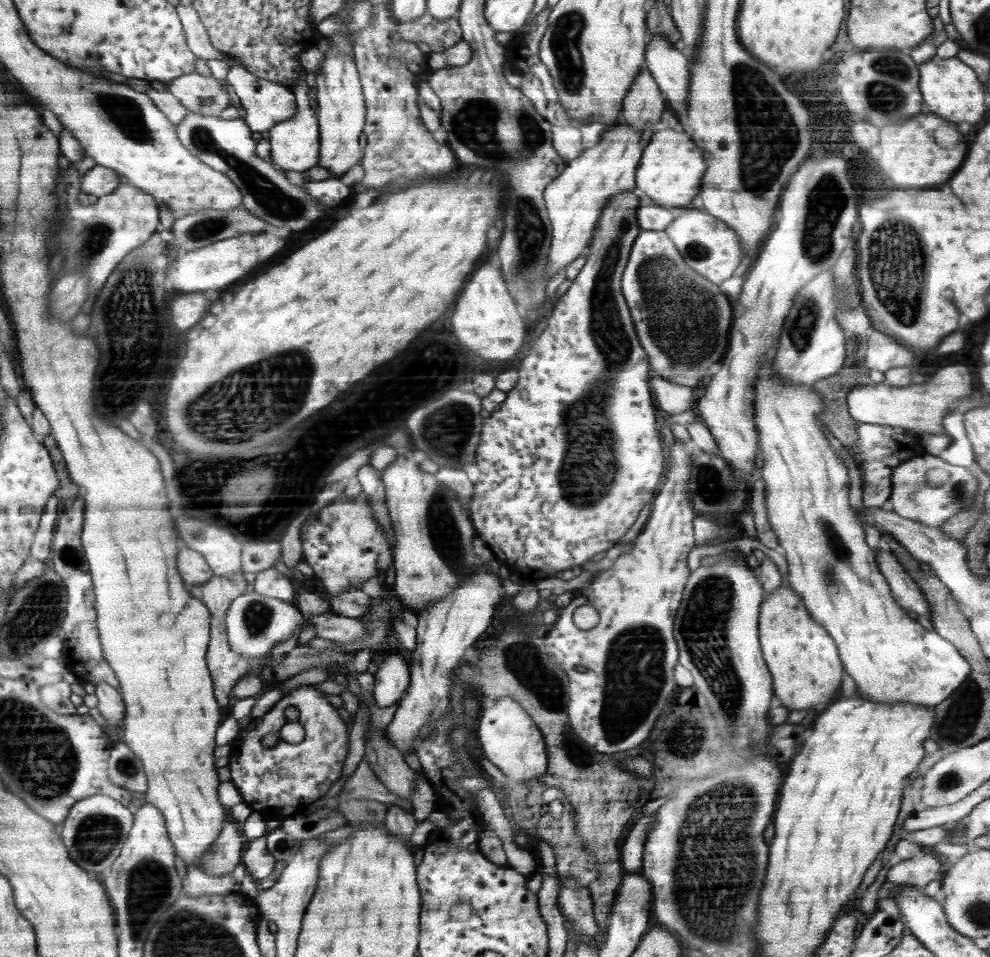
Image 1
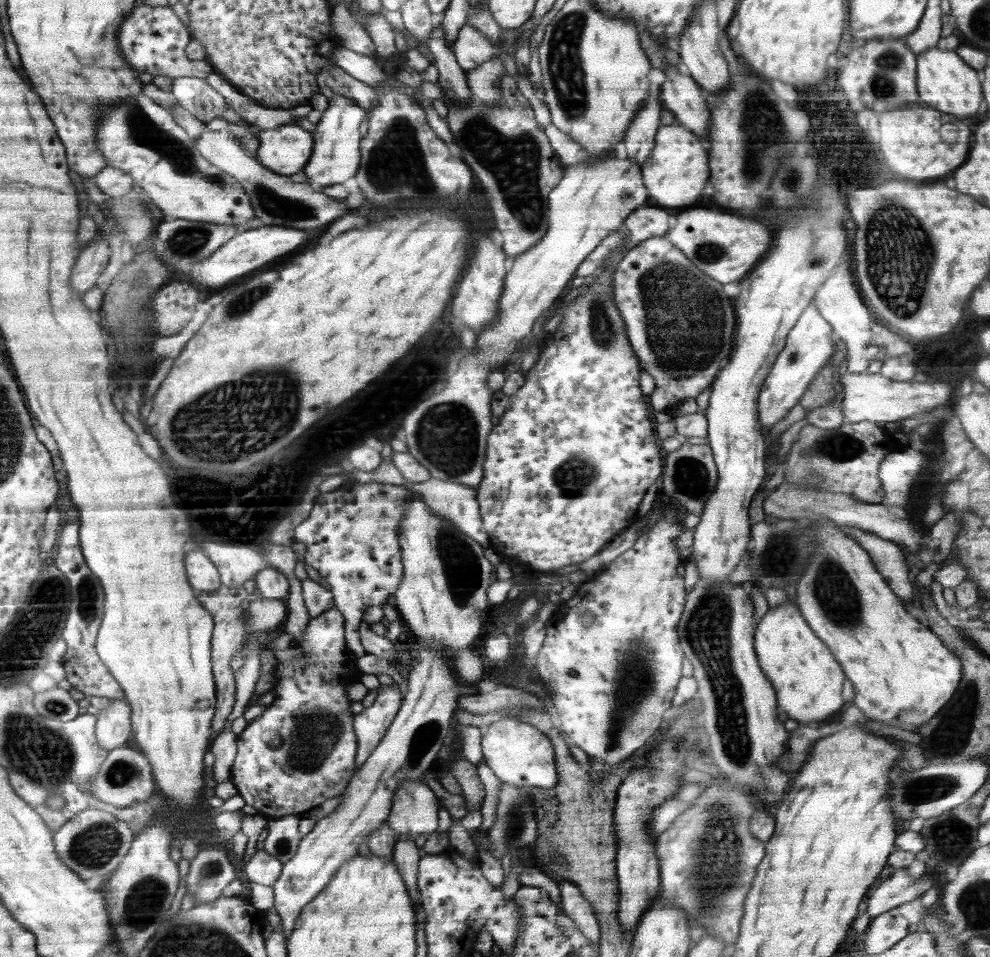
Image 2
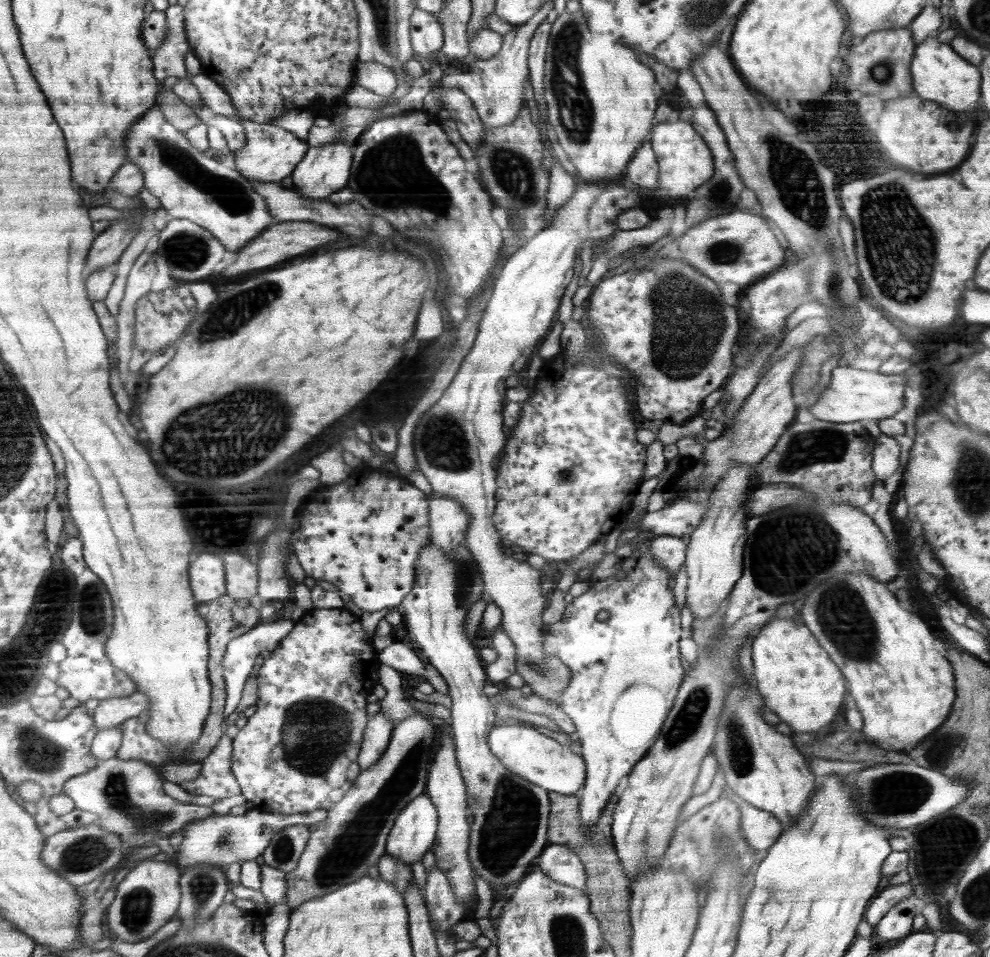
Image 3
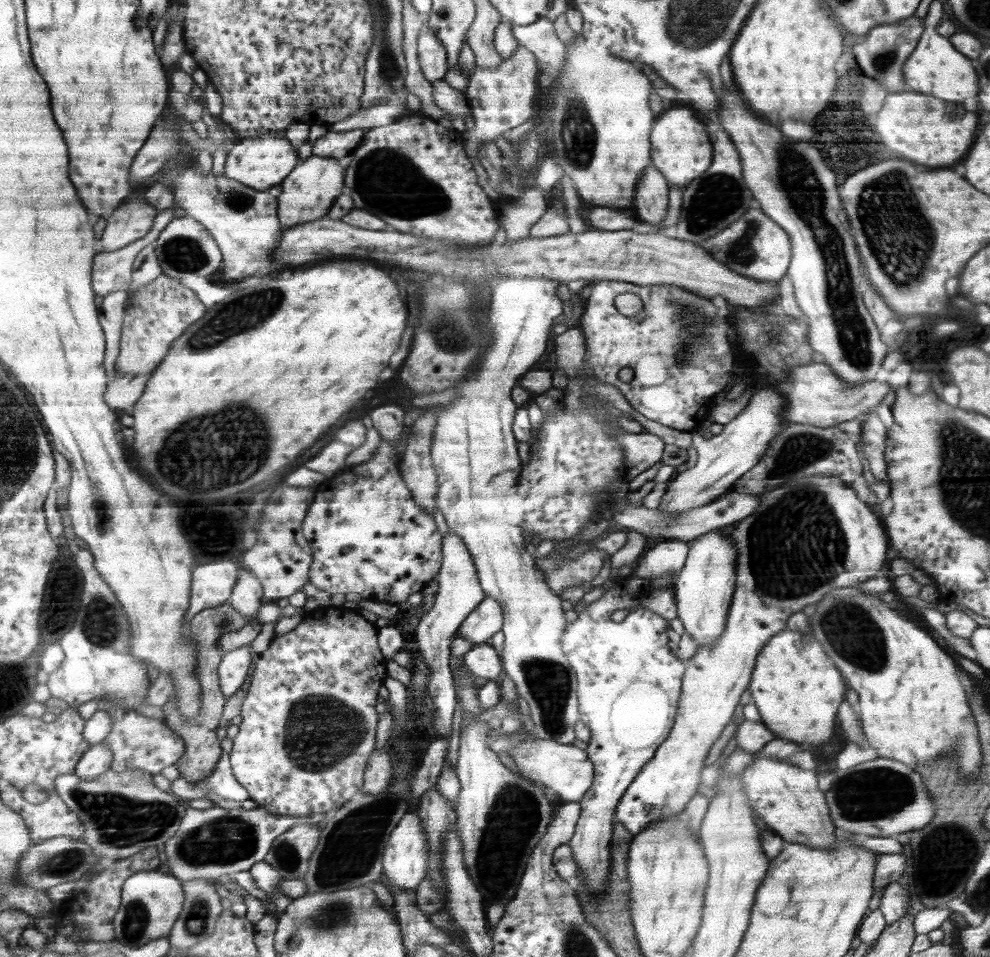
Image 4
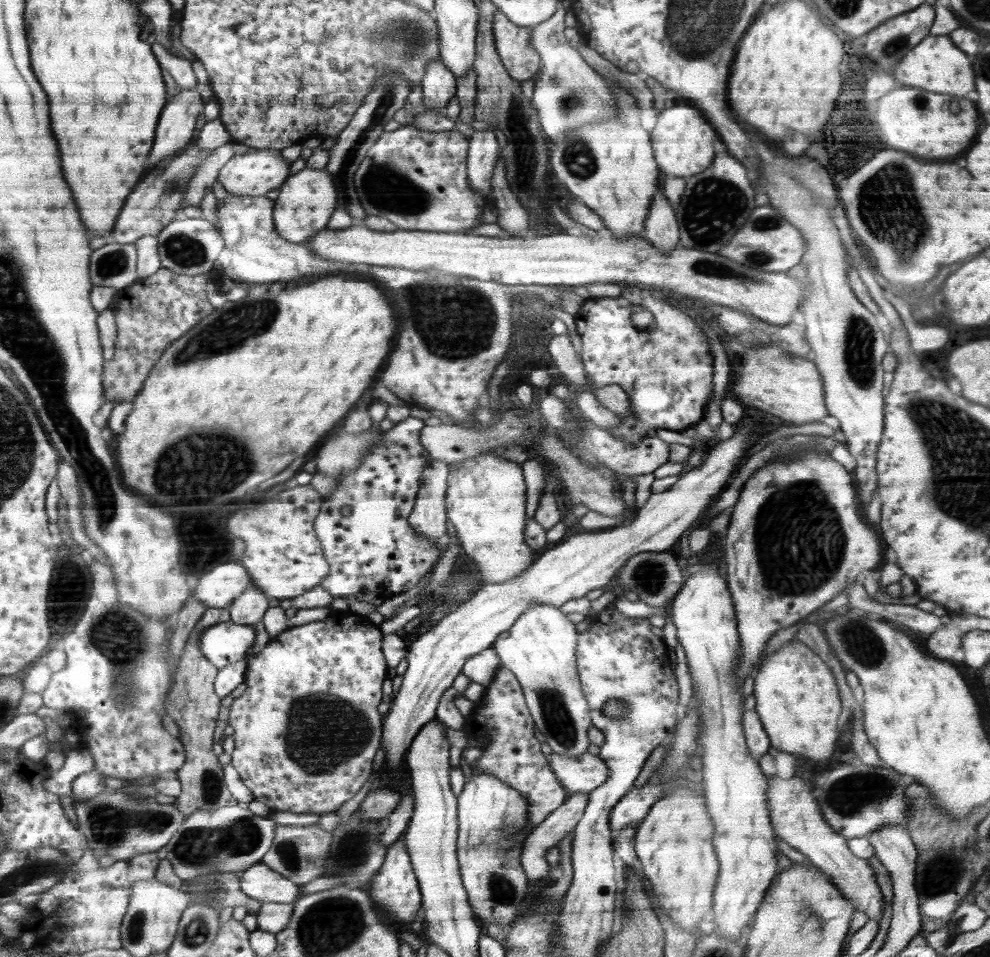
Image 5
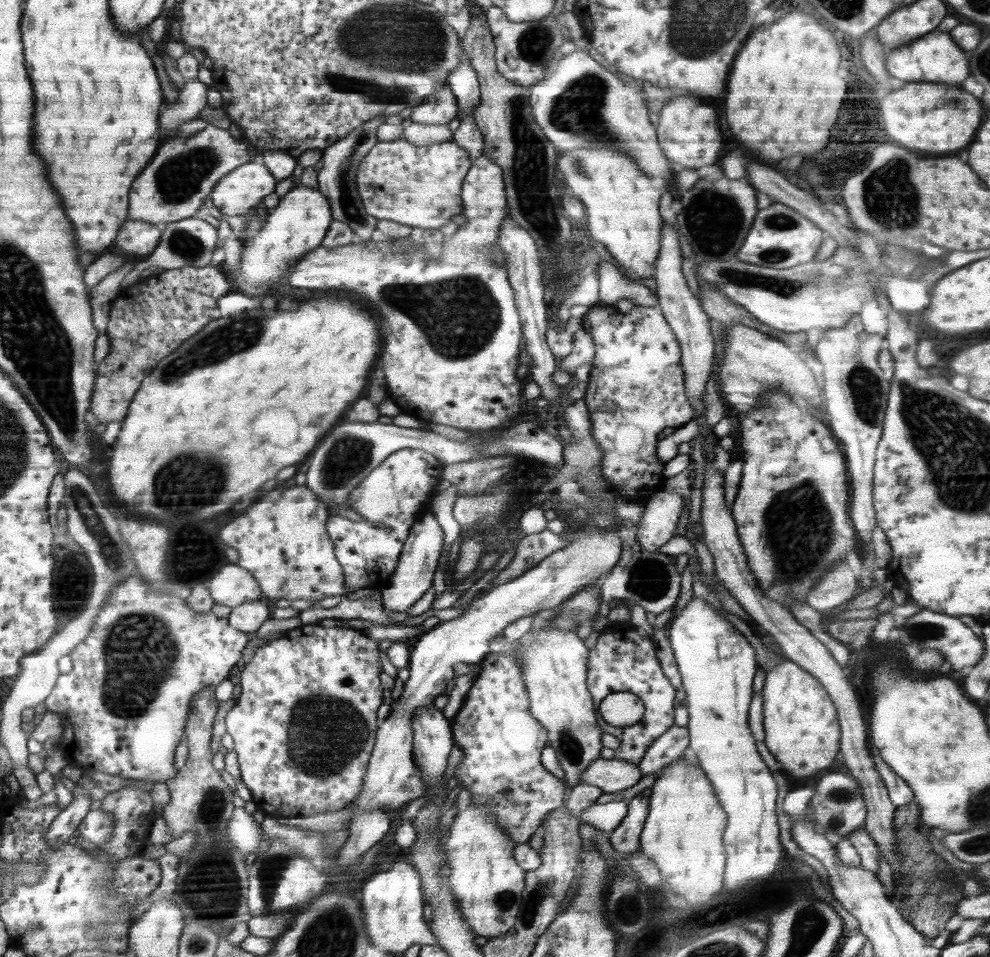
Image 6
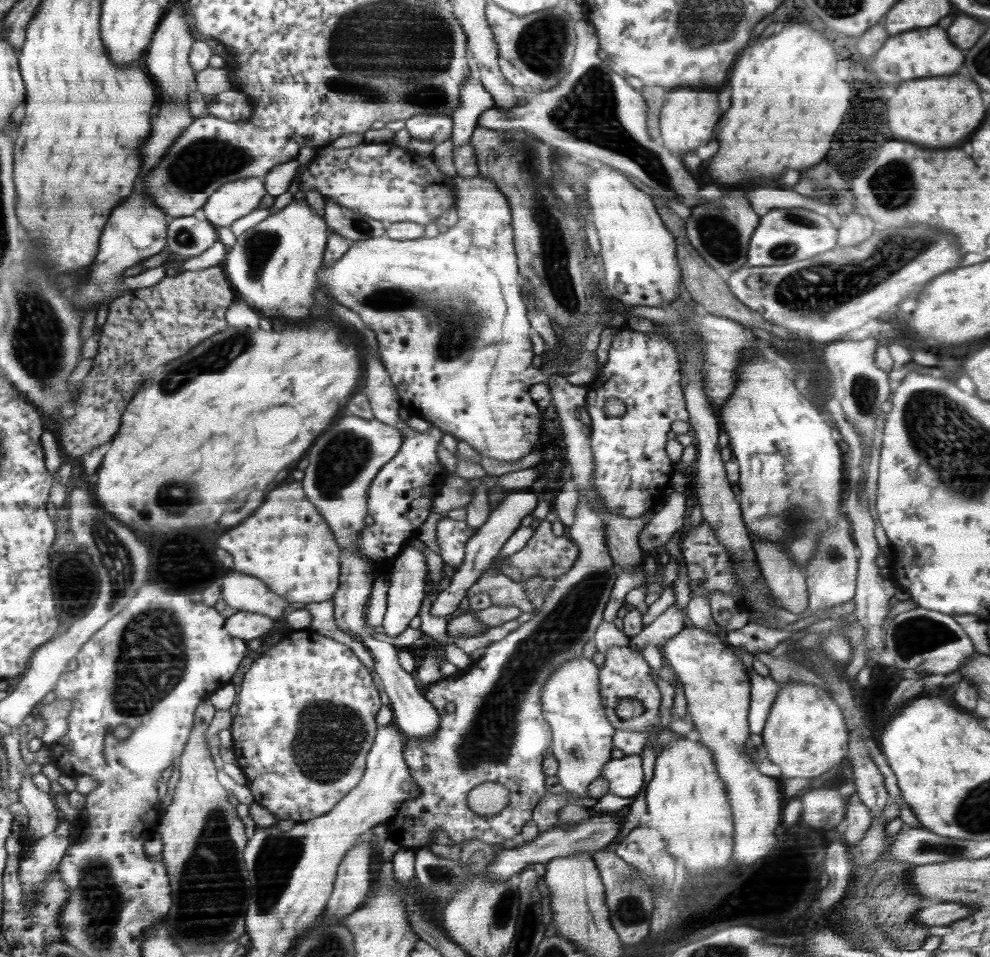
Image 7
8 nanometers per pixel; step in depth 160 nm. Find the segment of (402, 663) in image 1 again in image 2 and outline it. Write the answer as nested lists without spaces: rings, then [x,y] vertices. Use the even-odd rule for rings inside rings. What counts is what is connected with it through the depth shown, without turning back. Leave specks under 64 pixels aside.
[[[395,682],[391,686],[380,686],[377,690],[378,696],[370,708],[366,708],[356,715],[356,719],[352,719],[356,734],[359,735],[357,767],[366,764],[368,757],[375,752],[375,748],[393,724],[403,704],[400,690],[400,686]]]

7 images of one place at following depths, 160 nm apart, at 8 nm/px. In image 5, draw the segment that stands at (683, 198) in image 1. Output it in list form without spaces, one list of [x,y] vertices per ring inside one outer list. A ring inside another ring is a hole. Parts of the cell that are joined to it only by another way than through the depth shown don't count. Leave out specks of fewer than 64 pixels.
[[[678,104],[672,108],[666,107],[657,120],[658,124],[652,130],[651,135],[656,158],[660,170],[664,171],[664,176],[686,179],[710,168],[716,156],[716,150],[714,150],[716,132],[704,120],[704,116],[698,112],[697,108],[690,108],[684,104]]]

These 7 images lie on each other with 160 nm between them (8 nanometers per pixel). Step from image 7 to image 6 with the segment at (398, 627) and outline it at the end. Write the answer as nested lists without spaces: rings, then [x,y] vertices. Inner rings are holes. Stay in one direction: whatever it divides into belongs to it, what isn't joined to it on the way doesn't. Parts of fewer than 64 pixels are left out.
[[[432,509],[416,519],[410,530],[410,536],[403,546],[402,556],[399,558],[398,568],[395,570],[394,580],[389,588],[381,592],[381,603],[383,608],[394,612],[406,612],[414,602],[420,600],[426,590],[433,586],[434,572],[437,570],[438,558],[443,545],[444,534],[438,524]]]

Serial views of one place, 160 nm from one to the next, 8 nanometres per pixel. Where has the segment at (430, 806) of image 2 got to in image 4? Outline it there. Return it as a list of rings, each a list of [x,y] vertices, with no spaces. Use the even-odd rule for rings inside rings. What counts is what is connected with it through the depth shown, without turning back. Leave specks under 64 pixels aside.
[[[417,809],[404,816],[391,833],[386,852],[383,854],[383,874],[387,882],[398,890],[416,890],[427,876],[427,834],[421,825]]]

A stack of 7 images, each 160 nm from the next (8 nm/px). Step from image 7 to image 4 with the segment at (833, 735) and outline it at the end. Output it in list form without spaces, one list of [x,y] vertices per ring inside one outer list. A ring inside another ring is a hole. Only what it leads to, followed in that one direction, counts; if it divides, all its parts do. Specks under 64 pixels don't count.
[[[788,629],[775,634],[760,651],[752,672],[750,691],[766,728],[777,738],[799,745],[808,742],[815,751],[817,746],[828,742],[834,732],[834,718],[844,700],[846,684],[812,634]]]

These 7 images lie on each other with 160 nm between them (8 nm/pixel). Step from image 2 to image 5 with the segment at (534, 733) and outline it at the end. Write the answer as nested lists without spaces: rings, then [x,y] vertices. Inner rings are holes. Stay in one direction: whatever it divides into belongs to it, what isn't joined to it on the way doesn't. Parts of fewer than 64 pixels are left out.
[[[552,752],[549,757],[560,786],[572,794],[589,794],[604,785],[610,775],[607,764],[598,755],[588,753],[570,758]]]

